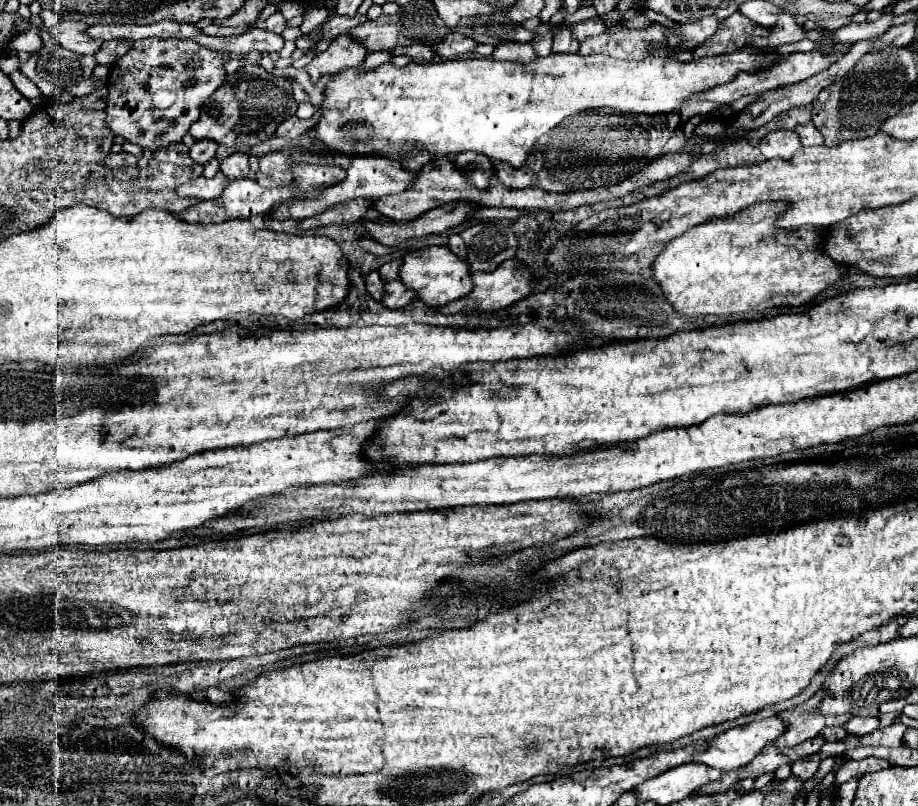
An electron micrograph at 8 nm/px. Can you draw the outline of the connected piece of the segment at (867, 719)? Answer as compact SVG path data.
M854 716L848 724L844 724L844 728L846 728L850 734L866 736L866 734L872 732L874 728L878 728L878 718L872 718L872 716Z

